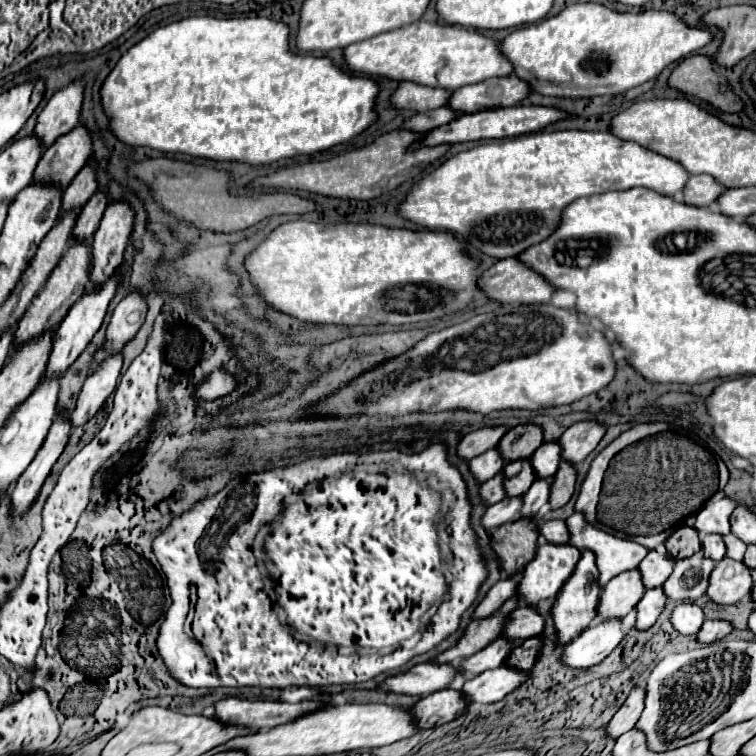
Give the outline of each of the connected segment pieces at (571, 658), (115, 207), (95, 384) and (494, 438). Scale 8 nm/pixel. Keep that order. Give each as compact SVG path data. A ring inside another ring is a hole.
M602 620L592 622L578 638L574 638L568 646L564 646L560 662L566 668L580 670L590 668L602 662L624 638L622 620L614 620L614 624L600 624Z
M116 202L106 208L100 226L92 238L90 282L94 288L100 288L122 264L124 248L132 232L132 218L134 212L124 202Z
M114 356L114 360L106 362L106 368L102 368L102 372L94 372L92 376L86 378L86 382L82 386L82 392L78 396L76 408L70 414L72 428L78 428L78 426L86 424L104 406L106 398L116 388L120 368L122 368L122 356Z
M498 426L498 428L482 428L482 430L466 434L456 446L458 458L468 462L468 460L484 454L486 450L494 448L494 444L498 444L498 440L504 436L504 432L506 432L506 428Z

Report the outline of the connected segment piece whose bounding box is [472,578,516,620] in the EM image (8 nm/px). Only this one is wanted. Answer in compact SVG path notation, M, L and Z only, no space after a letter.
M504 578L500 582L496 582L488 594L484 596L484 600L476 606L476 610L472 612L474 620L482 620L482 618L490 618L498 612L498 608L516 592L516 582L512 578Z

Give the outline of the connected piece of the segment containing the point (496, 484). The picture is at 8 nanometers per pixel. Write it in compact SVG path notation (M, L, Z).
M498 474L498 476L490 478L490 480L486 480L486 482L484 482L482 486L480 486L478 494L480 494L480 498L482 498L484 506L492 506L492 504L496 504L496 502L504 500L504 488L502 488L502 476Z

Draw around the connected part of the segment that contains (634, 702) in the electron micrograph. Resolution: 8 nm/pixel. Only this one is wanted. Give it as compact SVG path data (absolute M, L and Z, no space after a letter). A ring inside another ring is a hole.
M634 688L624 702L624 706L614 714L614 718L606 726L606 736L608 738L618 738L624 732L632 730L634 724L638 722L638 716L642 714L642 688Z

